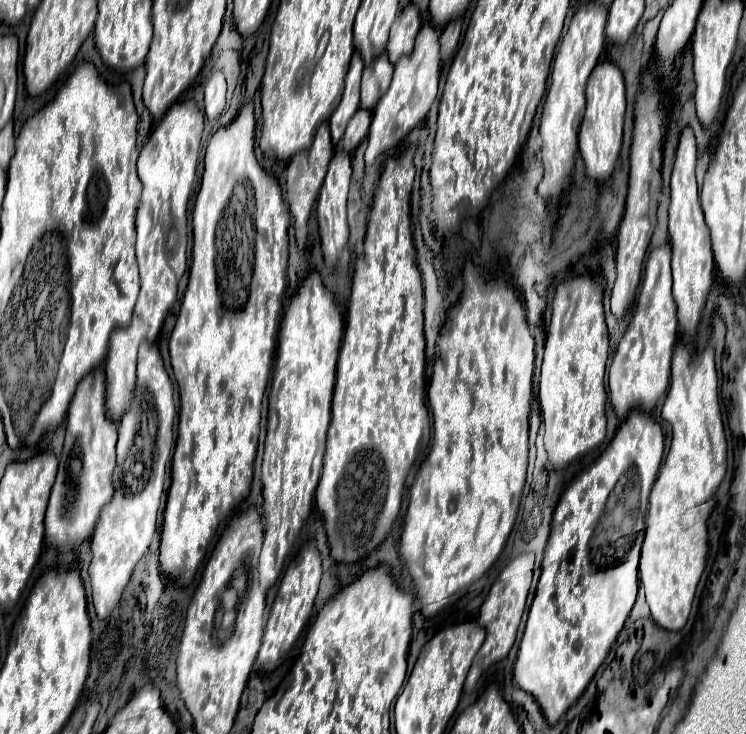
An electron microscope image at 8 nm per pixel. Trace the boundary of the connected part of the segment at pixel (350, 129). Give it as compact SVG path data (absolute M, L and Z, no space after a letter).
M358 109L354 113L354 119L350 119L350 123L346 127L346 133L344 133L342 141L340 141L340 147L344 151L354 153L354 149L360 145L360 141L368 135L370 119L372 119L372 113L368 109Z

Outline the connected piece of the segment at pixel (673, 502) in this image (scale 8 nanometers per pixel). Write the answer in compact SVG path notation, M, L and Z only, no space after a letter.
M676 345L672 357L672 383L662 407L662 417L672 425L672 445L650 493L640 581L650 607L662 609L662 625L666 625L668 631L680 631L688 621L696 587L708 563L710 543L706 521L714 511L714 505L708 505L708 501L714 497L726 475L728 445L720 413L712 347L706 347L696 361L692 361L690 347Z

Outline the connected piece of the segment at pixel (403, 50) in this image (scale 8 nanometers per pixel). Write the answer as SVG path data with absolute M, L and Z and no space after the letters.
M412 3L406 5L398 13L398 17L392 25L392 31L390 31L390 41L388 41L388 49L386 49L390 63L396 63L402 55L410 55L420 27L422 27L422 21L420 21L418 7Z

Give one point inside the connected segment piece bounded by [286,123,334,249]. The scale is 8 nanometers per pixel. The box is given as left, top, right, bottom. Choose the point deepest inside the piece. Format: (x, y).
(305, 174)

